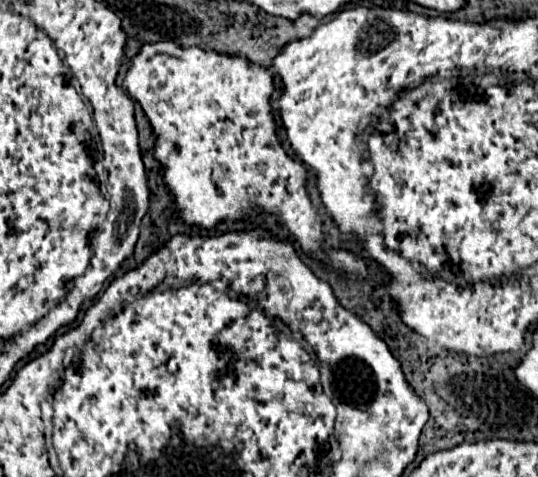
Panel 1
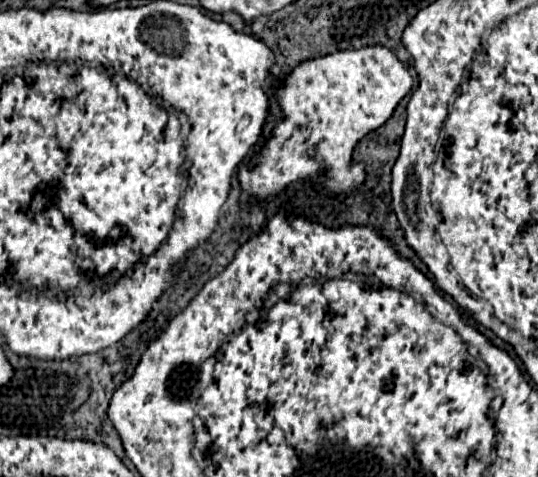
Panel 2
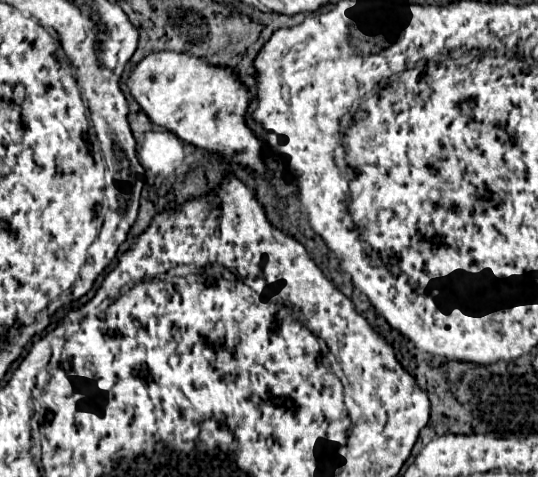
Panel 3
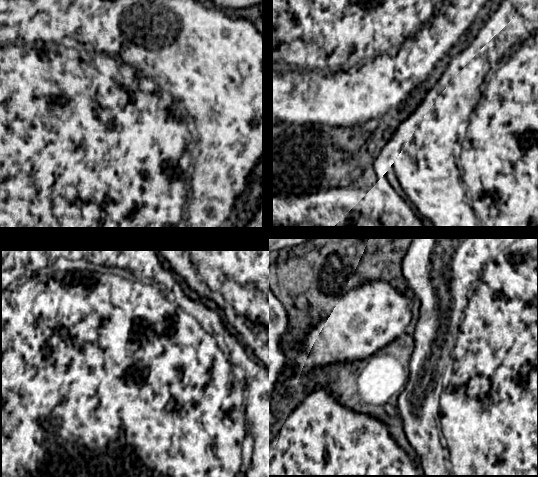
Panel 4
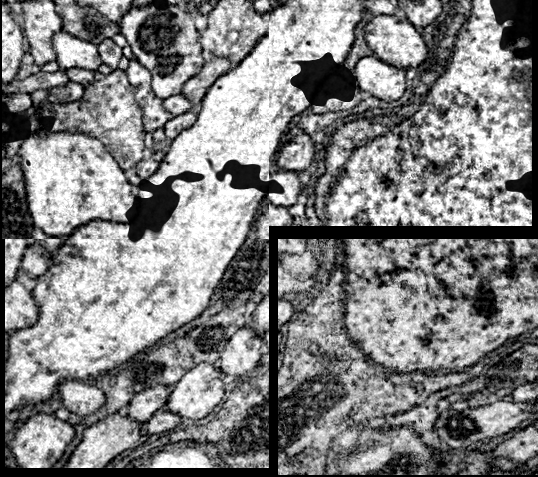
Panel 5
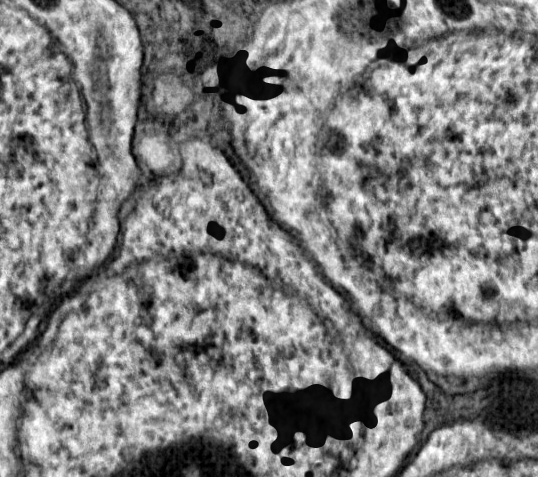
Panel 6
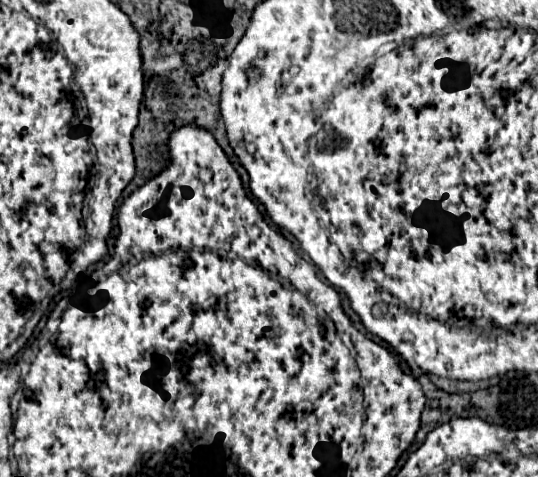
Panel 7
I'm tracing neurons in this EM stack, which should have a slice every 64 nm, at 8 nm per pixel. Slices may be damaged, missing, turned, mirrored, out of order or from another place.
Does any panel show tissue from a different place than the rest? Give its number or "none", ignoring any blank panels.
5

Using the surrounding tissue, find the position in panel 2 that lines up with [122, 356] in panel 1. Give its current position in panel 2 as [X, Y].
[415, 356]

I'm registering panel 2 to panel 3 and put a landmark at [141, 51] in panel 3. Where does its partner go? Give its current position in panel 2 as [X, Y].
[396, 51]

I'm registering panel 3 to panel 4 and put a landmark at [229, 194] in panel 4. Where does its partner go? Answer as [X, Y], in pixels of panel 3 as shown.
[294, 196]

